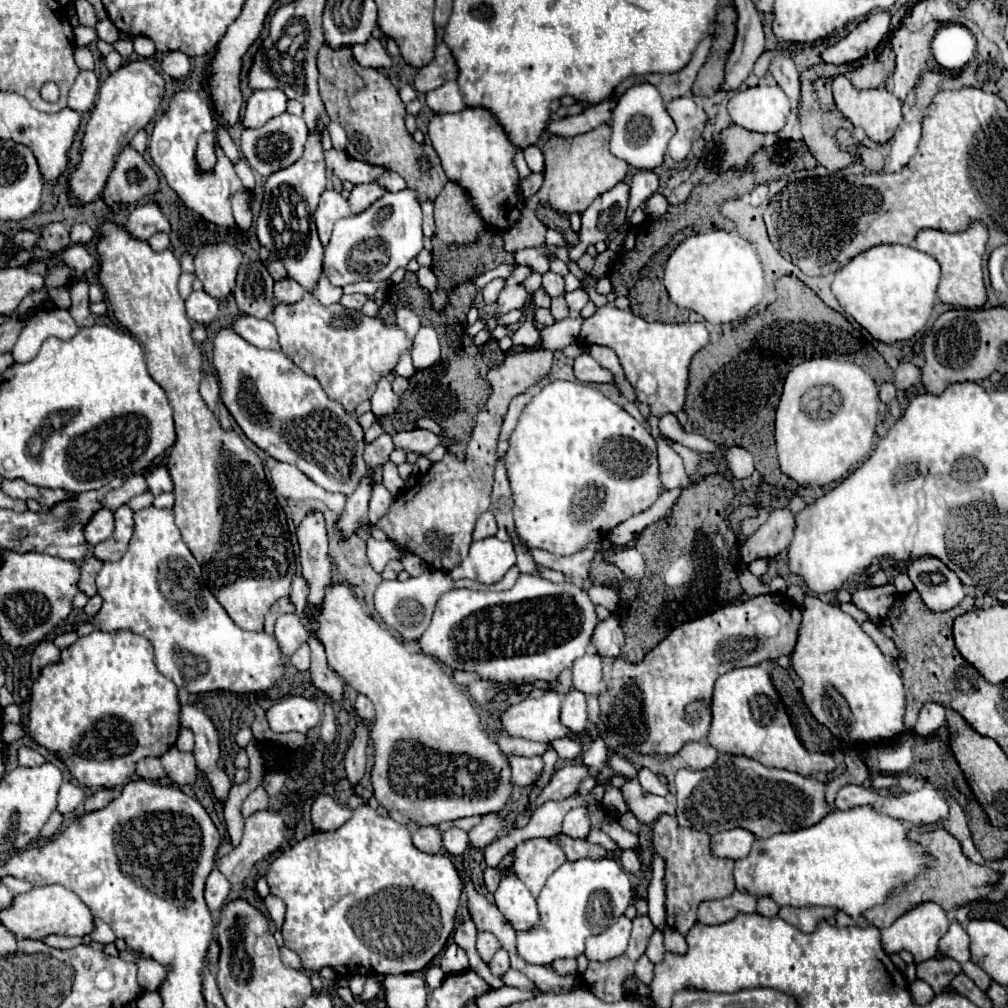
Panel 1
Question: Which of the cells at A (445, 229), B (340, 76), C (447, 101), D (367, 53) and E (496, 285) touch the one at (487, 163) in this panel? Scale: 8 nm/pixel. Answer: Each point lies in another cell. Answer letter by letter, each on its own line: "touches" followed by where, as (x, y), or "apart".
A: touches (470, 200)
B: touches (446, 175)
C: touches (449, 112)
D: apart
E: apart

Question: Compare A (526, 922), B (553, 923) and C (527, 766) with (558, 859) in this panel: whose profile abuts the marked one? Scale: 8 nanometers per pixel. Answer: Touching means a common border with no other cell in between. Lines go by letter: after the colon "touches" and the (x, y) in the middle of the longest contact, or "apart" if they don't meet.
A: touches (523, 883)
B: touches (548, 877)
C: apart

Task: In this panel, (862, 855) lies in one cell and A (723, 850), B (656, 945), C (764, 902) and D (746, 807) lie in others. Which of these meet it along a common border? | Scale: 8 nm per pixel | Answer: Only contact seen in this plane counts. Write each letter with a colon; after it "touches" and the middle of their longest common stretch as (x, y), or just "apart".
A: touches (749, 851)
B: apart
C: touches (771, 899)
D: touches (796, 829)

